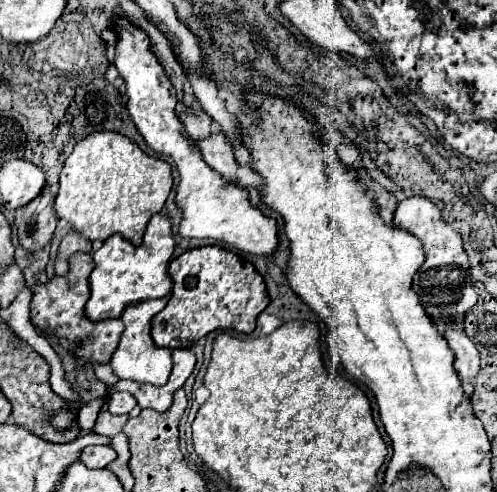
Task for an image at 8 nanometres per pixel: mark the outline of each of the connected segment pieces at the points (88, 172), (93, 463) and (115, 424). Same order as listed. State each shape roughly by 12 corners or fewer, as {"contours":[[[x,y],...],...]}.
{"contours":[[[114,131],[66,157],[54,201],[90,241],[140,245],[172,167]],[[106,445],[86,447],[80,455],[90,469],[108,467],[116,451]],[[98,413],[94,431],[114,437],[122,431],[128,415]]]}

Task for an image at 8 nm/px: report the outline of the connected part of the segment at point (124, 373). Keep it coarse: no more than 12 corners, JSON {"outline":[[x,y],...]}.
{"outline":[[168,297],[128,305],[110,367],[120,379],[166,385],[172,351],[150,321]]}

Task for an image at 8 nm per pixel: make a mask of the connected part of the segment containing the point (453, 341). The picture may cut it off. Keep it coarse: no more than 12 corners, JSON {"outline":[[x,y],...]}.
{"outline":[[452,325],[446,341],[454,351],[454,367],[462,381],[472,381],[480,355],[464,327]]}

